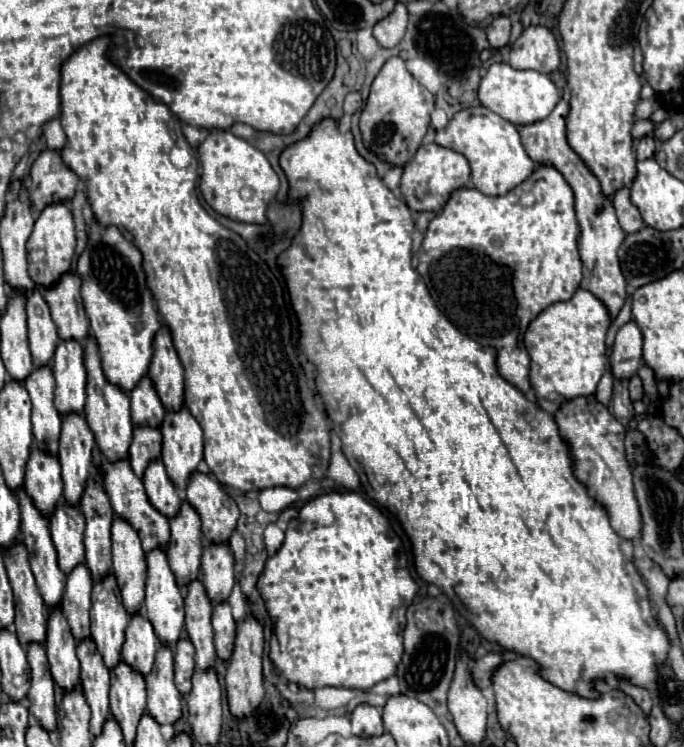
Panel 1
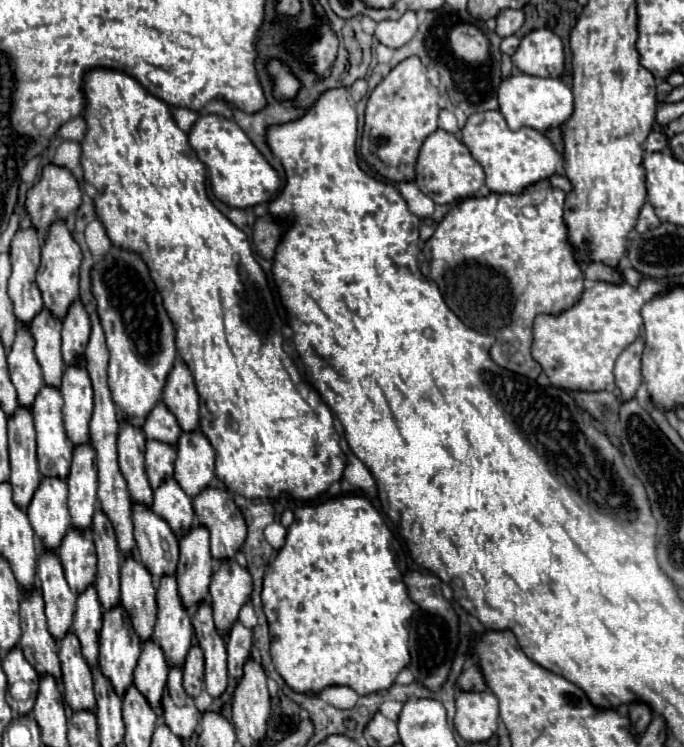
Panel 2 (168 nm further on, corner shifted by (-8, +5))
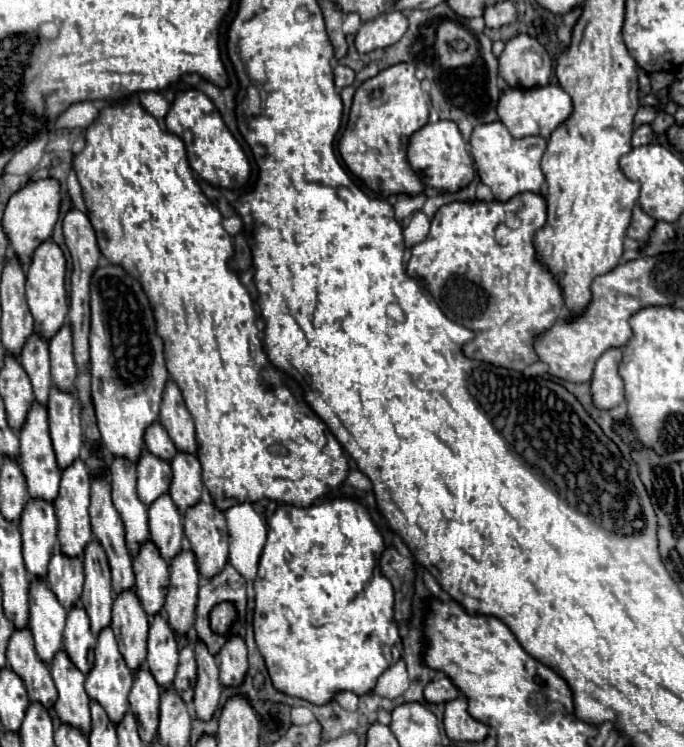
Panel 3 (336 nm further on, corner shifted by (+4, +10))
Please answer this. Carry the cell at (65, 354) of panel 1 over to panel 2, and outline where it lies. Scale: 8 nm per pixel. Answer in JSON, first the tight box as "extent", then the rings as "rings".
{"extent":[60,363,92,445],"rings":[[[84,363],[76,367],[66,367],[60,393],[64,399],[62,413],[68,441],[72,445],[80,445],[80,441],[90,441],[88,423],[92,417],[92,383],[88,381]]]}

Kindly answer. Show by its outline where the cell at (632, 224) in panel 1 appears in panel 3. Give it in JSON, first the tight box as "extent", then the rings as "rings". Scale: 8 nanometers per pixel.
{"extent":[628,204,656,240],"rings":[[[638,204],[632,210],[632,222],[628,226],[628,236],[632,240],[644,240],[644,236],[648,236],[648,232],[652,230],[652,226],[656,224],[656,220],[652,216],[648,216]]]}

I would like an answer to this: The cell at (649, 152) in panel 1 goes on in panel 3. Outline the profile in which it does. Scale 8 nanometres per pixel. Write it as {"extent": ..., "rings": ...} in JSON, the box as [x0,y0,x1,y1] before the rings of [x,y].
{"extent":[632,124,654,148],"rings":[[[644,124],[644,126],[638,126],[632,134],[632,146],[638,148],[638,146],[644,146],[644,144],[650,144],[654,140],[654,130],[652,126]]]}

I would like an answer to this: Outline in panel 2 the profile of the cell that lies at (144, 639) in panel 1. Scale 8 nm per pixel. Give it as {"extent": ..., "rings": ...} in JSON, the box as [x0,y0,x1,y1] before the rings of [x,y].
{"extent":[134,641,168,717],"rings":[[[146,641],[142,645],[142,655],[134,671],[134,685],[152,705],[152,709],[156,709],[158,717],[162,715],[160,697],[164,693],[166,679],[168,679],[168,663],[162,649],[156,647],[154,641]]]}

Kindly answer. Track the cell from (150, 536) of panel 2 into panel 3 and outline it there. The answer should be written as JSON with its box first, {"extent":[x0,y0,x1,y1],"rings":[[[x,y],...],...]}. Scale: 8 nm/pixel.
{"extent":[132,540,168,616],"rings":[[[146,540],[132,560],[136,576],[136,594],[148,616],[162,610],[168,590],[168,560],[164,560],[152,540]]]}

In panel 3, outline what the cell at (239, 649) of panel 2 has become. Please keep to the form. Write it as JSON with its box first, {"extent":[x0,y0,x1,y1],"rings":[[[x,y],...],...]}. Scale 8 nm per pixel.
{"extent":[218,636,246,686],"rings":[[[230,636],[222,650],[218,652],[218,666],[220,666],[220,682],[226,686],[240,686],[246,670],[246,644],[240,636]]]}

